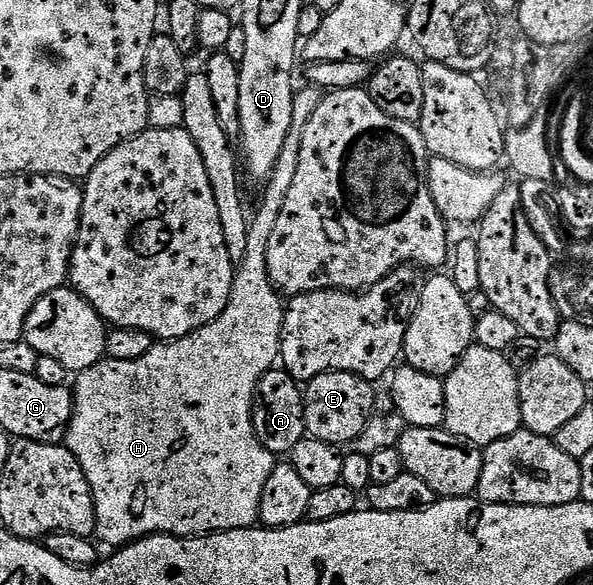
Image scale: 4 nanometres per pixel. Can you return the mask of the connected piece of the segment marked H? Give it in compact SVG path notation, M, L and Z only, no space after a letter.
M314 87L306 88L300 88L293 99L293 123L290 124L289 135L285 137L285 147L281 149L281 155L277 157L277 167L273 167L271 176L265 182L267 190L263 193L263 202L260 203L259 210L256 213L254 210L253 216L250 218L249 247L245 251L245 259L238 262L235 271L235 285L231 288L231 298L222 315L213 323L195 329L184 337L178 337L176 341L152 344L150 351L141 355L141 359L129 359L128 361L104 359L74 378L75 410L67 428L65 444L68 451L81 463L81 467L85 471L85 479L89 479L89 487L93 491L93 499L95 500L95 537L104 546L107 544L111 545L110 547L122 547L131 544L132 541L139 541L143 537L156 535L205 537L209 533L249 529L260 524L261 493L265 491L265 483L269 483L269 475L276 467L277 457L257 439L251 413L255 409L255 392L260 379L280 360L279 344L283 334L283 311L285 308L280 294L271 284L267 274L267 244L277 227L277 218L281 216L281 207L285 207L285 198L289 195L289 187L293 187L293 179L297 175L297 162L301 160L301 139L304 138L305 127L308 126L309 119L313 119L313 111L317 111L324 96L320 90Z

